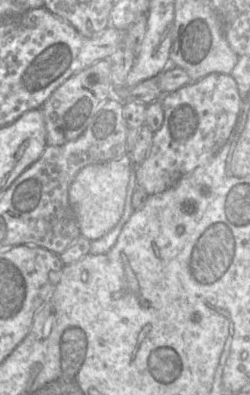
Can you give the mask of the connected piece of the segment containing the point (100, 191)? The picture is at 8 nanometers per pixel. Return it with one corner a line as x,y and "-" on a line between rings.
125,154
119,159
88,165
77,173
69,187
68,201
76,217
81,236
94,241
105,236
115,227
124,211
132,168
130,156

